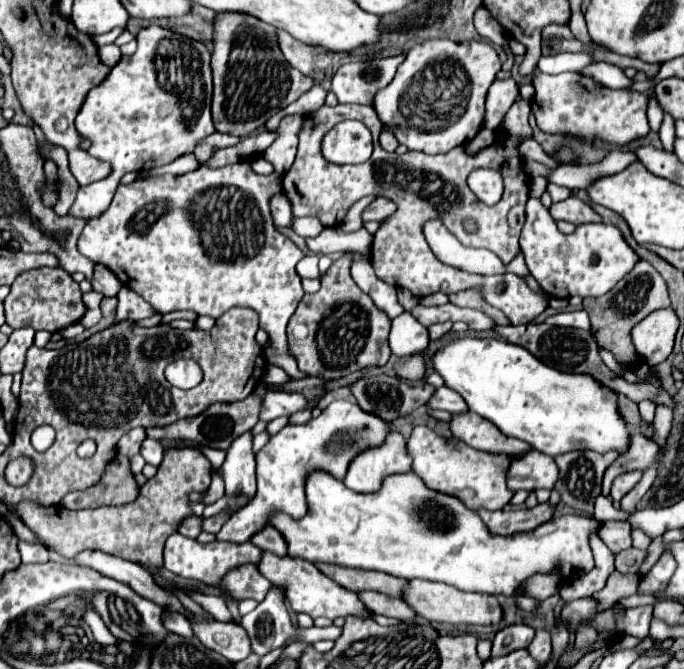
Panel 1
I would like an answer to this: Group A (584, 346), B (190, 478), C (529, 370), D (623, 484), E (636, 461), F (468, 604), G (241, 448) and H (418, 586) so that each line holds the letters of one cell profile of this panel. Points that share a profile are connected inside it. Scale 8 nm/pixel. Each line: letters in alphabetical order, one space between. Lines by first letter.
A
B
C
D
E
F H
G

